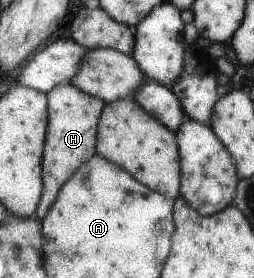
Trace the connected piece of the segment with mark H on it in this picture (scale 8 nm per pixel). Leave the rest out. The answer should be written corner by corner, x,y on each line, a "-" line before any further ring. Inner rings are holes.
72,83
57,85
48,95
48,122
42,159
42,192
34,216
43,219
50,206
57,200
57,194
64,183
81,168
96,152
96,128
100,124
100,112
105,102
86,94

